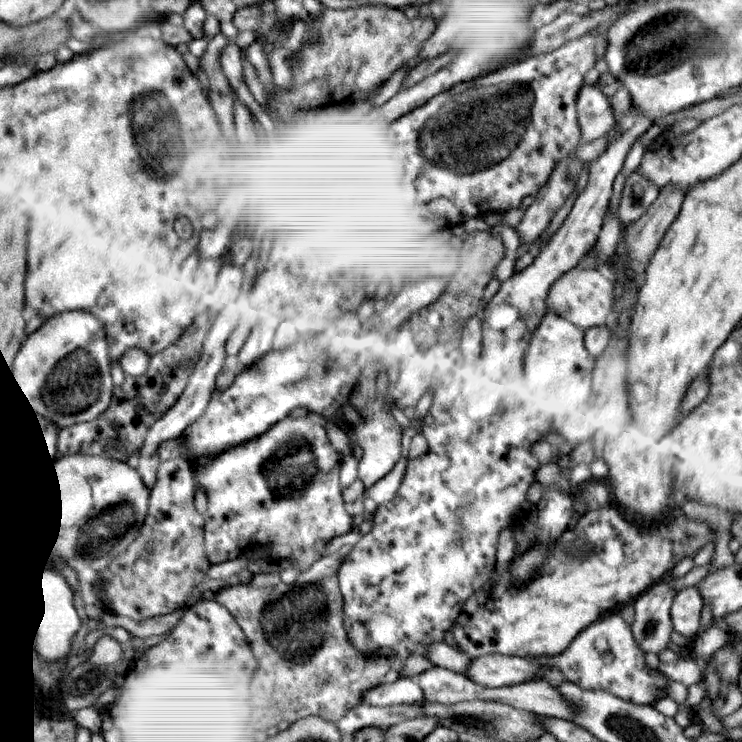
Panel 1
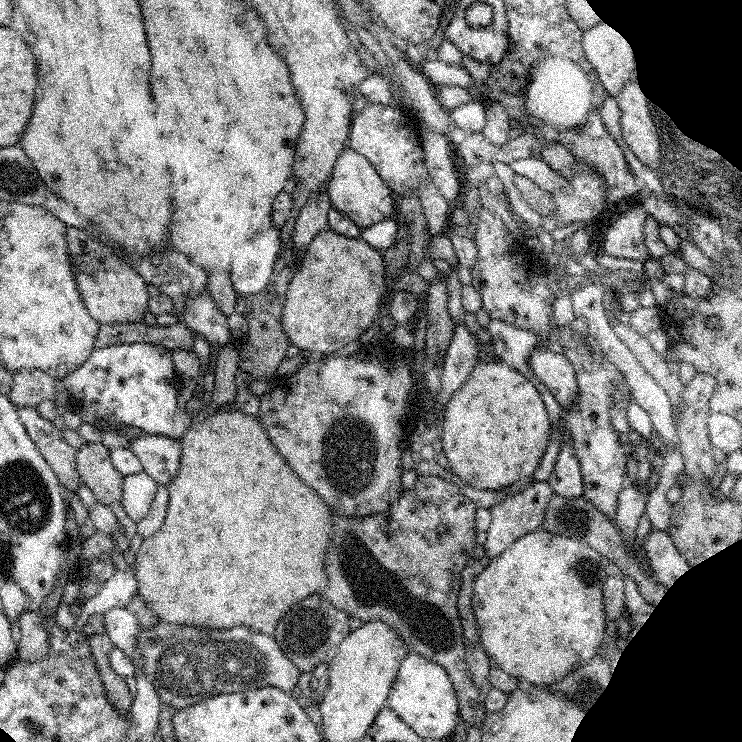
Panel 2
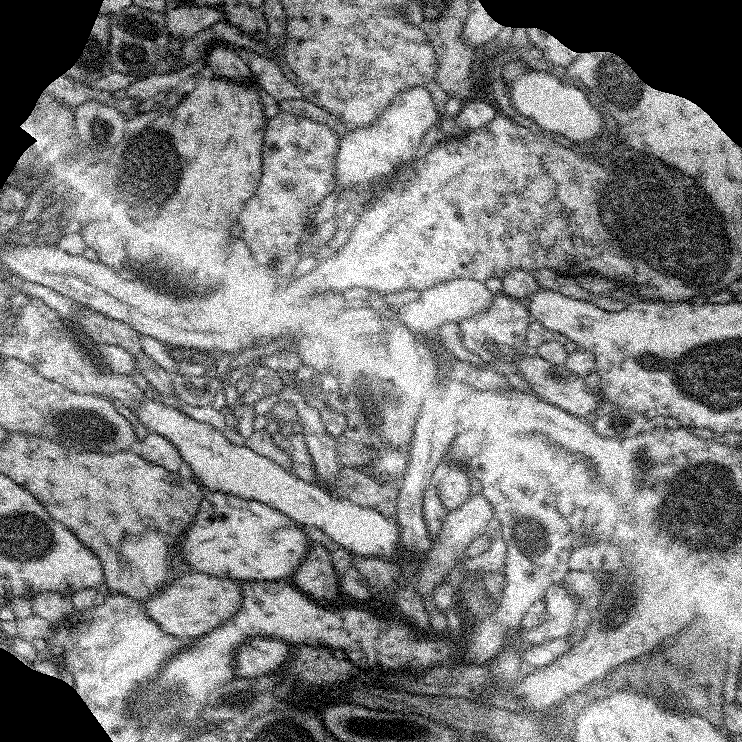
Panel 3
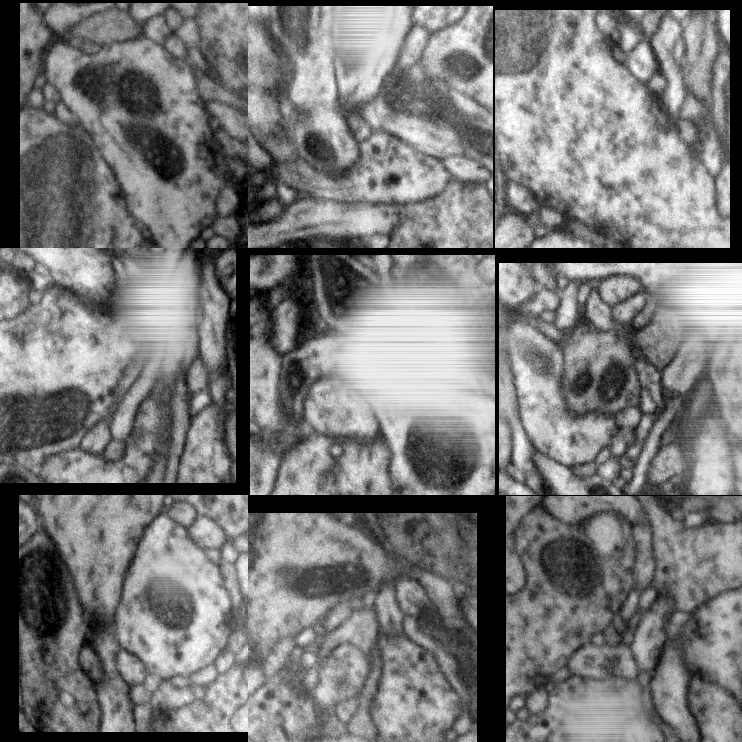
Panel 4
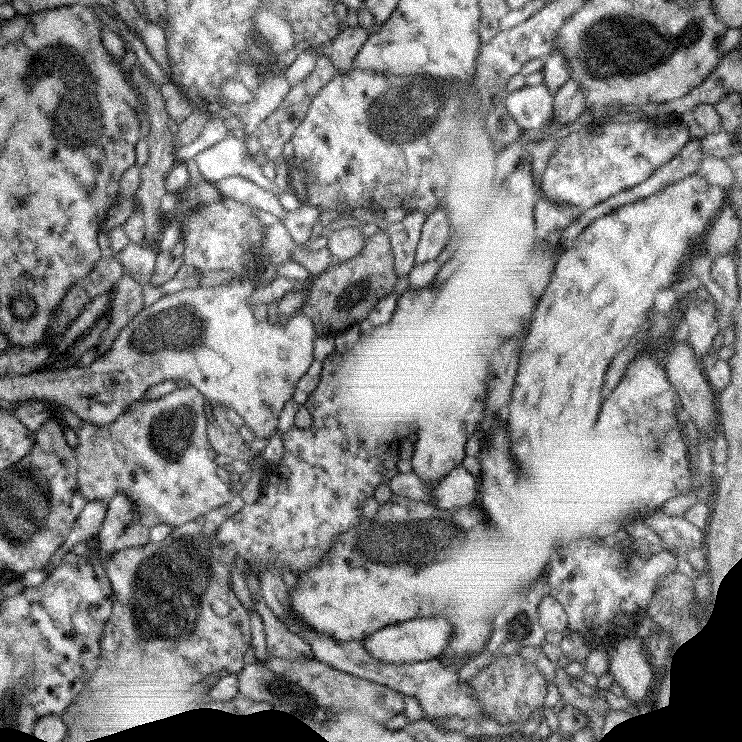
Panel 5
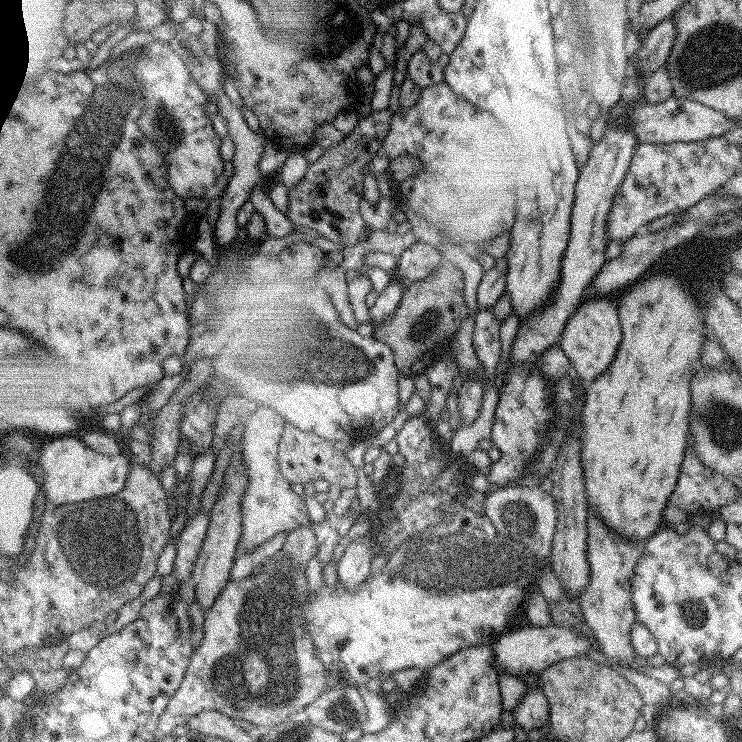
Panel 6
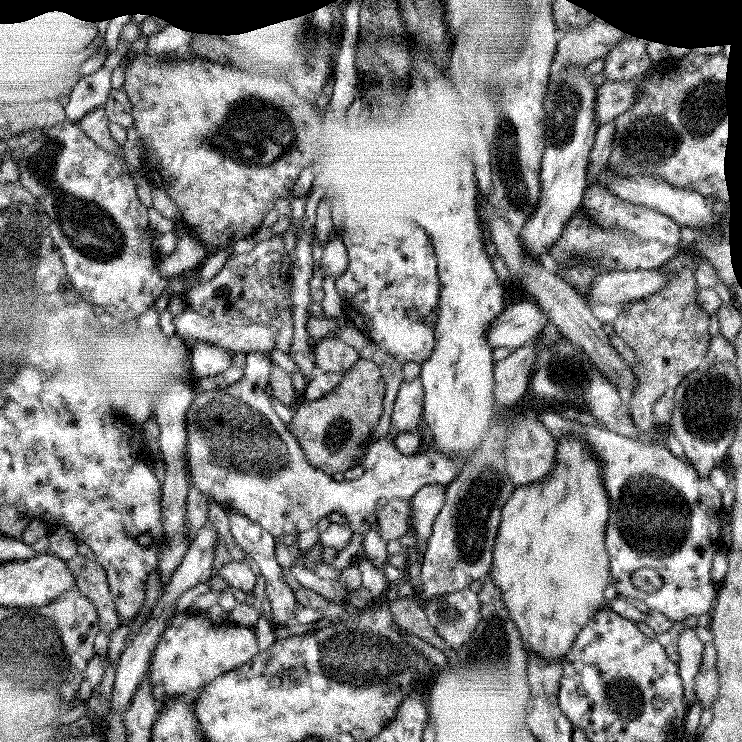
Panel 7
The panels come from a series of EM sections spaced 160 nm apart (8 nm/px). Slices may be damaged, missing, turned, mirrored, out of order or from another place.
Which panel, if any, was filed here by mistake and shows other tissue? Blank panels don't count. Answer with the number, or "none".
2

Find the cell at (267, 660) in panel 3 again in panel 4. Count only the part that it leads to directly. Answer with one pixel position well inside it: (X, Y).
(451, 450)

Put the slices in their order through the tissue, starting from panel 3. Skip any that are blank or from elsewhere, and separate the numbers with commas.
3, 4, 7, 6, 5, 1

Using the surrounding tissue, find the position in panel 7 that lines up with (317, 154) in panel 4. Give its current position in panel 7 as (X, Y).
(524, 224)

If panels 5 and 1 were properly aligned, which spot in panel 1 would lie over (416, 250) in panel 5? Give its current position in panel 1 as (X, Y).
(502, 261)

